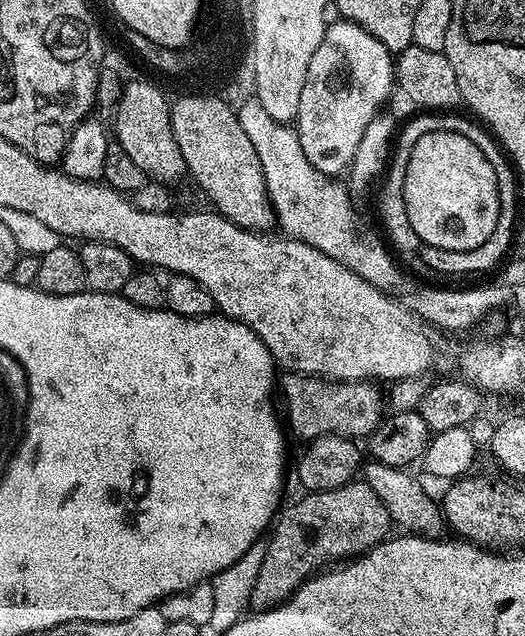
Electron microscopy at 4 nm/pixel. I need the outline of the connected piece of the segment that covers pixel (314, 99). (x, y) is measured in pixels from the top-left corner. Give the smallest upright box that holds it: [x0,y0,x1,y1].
[294,21,394,175]

